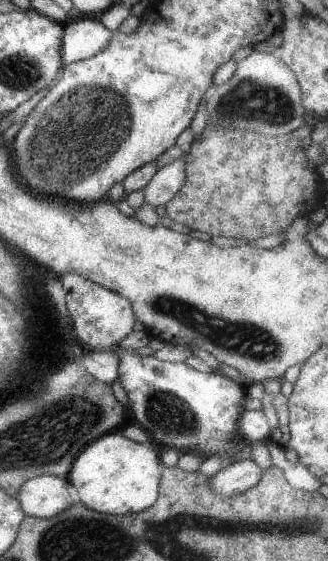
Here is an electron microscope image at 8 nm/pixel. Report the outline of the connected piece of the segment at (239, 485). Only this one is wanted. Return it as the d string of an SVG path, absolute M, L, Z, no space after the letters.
M245 458L219 471L209 479L211 491L223 497L245 493L255 487L263 475L263 469L253 460Z

